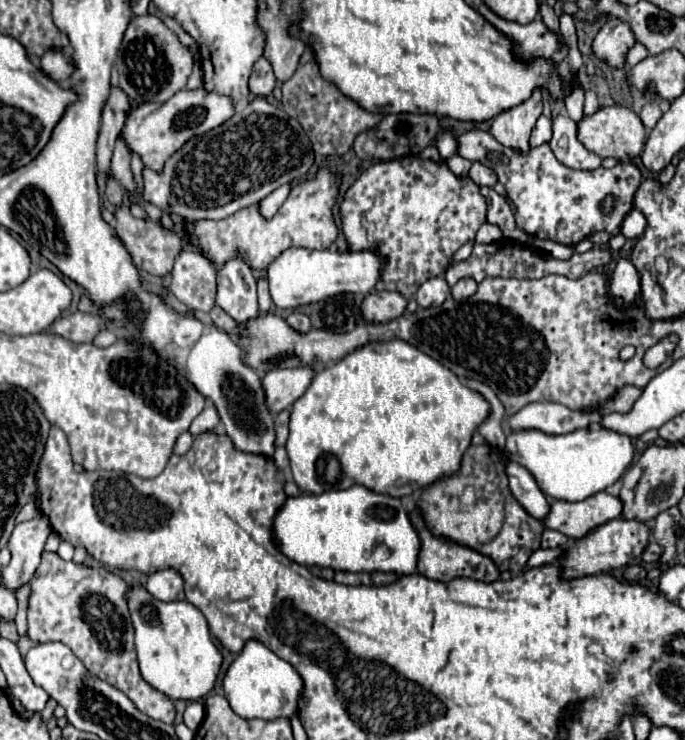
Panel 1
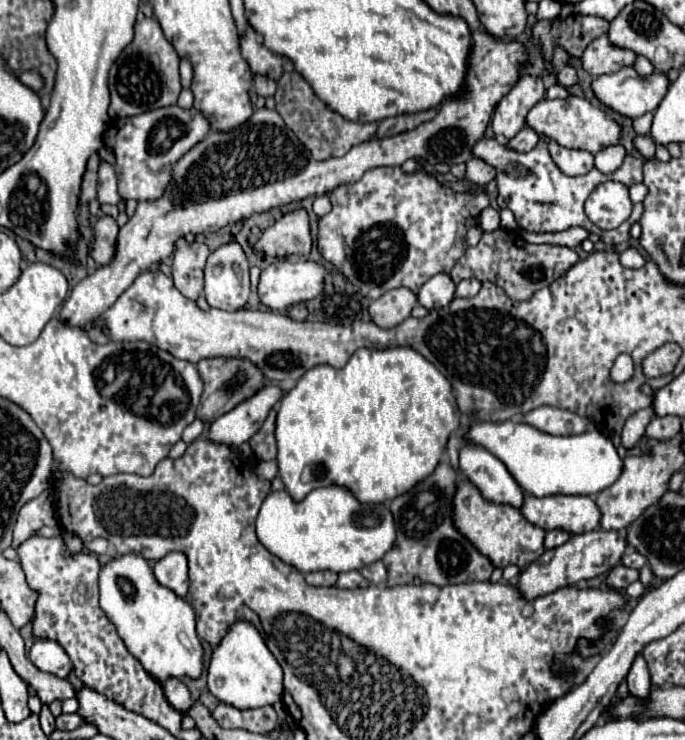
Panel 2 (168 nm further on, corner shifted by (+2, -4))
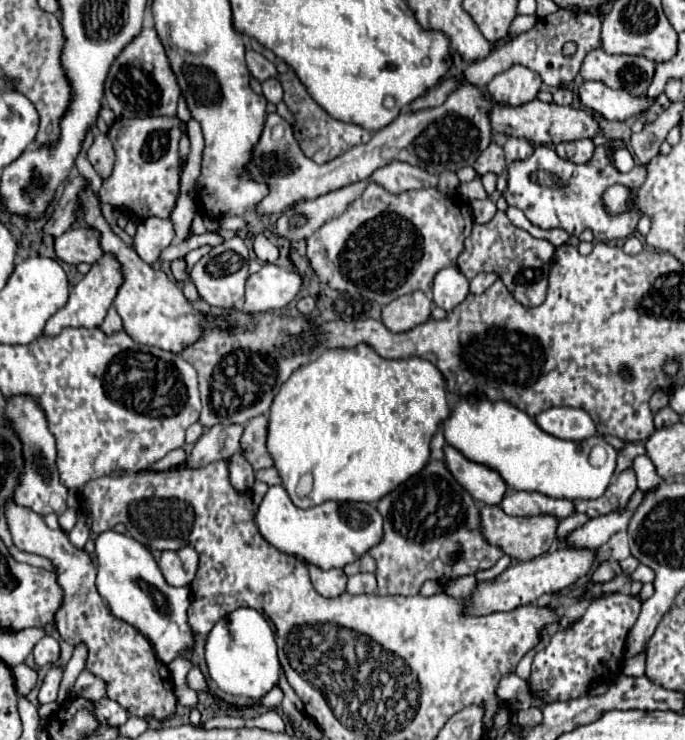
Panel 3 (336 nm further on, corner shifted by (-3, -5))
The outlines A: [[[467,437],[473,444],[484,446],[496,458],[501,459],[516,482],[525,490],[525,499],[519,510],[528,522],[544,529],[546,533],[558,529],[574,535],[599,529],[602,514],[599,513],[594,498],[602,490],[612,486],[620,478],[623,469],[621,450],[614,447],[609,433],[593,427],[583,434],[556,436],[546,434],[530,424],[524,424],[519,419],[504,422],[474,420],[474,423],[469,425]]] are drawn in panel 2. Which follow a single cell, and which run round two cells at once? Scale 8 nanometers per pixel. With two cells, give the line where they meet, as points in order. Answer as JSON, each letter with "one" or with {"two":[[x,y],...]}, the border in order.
{"A":{"two":[[526,494],[533,494],[537,497],[550,494],[583,494],[593,498]]}}

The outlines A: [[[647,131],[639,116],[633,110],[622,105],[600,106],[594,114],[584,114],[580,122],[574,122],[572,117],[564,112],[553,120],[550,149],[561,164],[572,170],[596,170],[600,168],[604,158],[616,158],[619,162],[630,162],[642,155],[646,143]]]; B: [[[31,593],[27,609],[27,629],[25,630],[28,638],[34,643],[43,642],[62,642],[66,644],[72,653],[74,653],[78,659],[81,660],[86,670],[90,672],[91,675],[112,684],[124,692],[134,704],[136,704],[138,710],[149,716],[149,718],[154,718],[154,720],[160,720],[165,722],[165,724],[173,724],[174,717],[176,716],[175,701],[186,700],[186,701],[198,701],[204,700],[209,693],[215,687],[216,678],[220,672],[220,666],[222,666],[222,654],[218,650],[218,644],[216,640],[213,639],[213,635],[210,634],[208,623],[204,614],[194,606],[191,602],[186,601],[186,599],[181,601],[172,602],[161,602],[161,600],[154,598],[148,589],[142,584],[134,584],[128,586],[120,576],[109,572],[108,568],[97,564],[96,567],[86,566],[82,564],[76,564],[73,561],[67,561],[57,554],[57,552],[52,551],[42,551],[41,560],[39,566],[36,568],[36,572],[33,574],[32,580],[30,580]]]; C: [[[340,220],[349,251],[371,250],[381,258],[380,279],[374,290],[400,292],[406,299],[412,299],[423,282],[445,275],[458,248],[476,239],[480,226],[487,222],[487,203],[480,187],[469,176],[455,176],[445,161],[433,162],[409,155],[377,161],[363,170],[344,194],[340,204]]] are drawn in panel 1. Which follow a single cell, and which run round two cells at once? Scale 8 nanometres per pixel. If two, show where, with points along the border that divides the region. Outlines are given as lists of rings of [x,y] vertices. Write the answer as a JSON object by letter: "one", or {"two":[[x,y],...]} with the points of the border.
{"A":{"two":[[577,123],[575,125],[577,139],[602,159]]},"B":{"two":[[129,586],[124,598],[133,629],[139,671],[153,687],[174,701]]},"C":"one"}

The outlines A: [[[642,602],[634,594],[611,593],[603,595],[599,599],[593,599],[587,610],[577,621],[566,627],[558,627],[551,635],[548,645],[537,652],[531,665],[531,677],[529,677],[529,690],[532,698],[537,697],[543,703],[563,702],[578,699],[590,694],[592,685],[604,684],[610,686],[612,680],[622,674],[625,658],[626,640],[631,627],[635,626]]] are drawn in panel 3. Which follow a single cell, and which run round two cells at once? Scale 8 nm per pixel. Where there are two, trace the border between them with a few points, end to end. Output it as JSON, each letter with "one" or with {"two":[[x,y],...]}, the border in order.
{"A":"one"}

